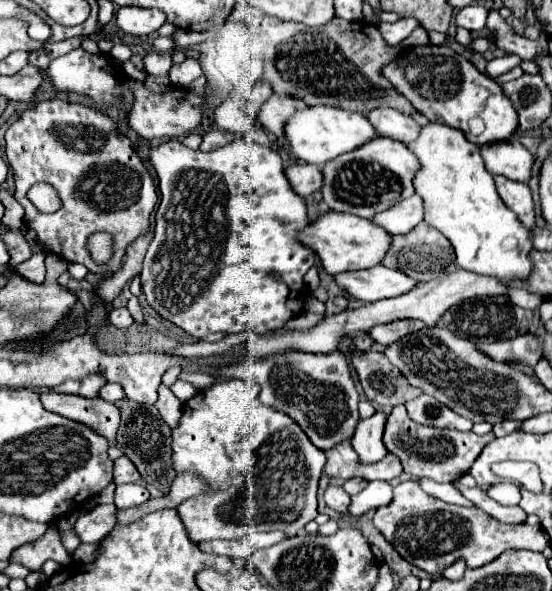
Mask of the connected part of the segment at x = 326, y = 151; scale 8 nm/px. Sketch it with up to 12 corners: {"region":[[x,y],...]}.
{"region":[[305,107],[287,121],[297,159],[325,165],[379,137],[361,113]]}

